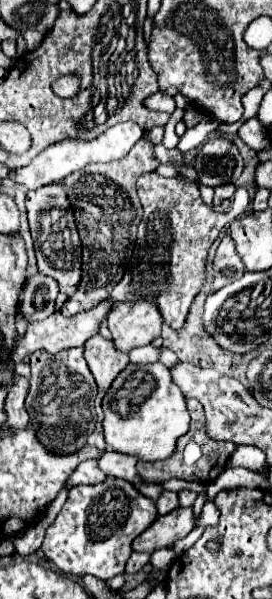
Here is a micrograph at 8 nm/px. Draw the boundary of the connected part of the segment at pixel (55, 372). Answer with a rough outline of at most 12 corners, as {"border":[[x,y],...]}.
{"border":[[84,346],[38,350],[26,410],[38,440],[76,452],[96,424]]}

